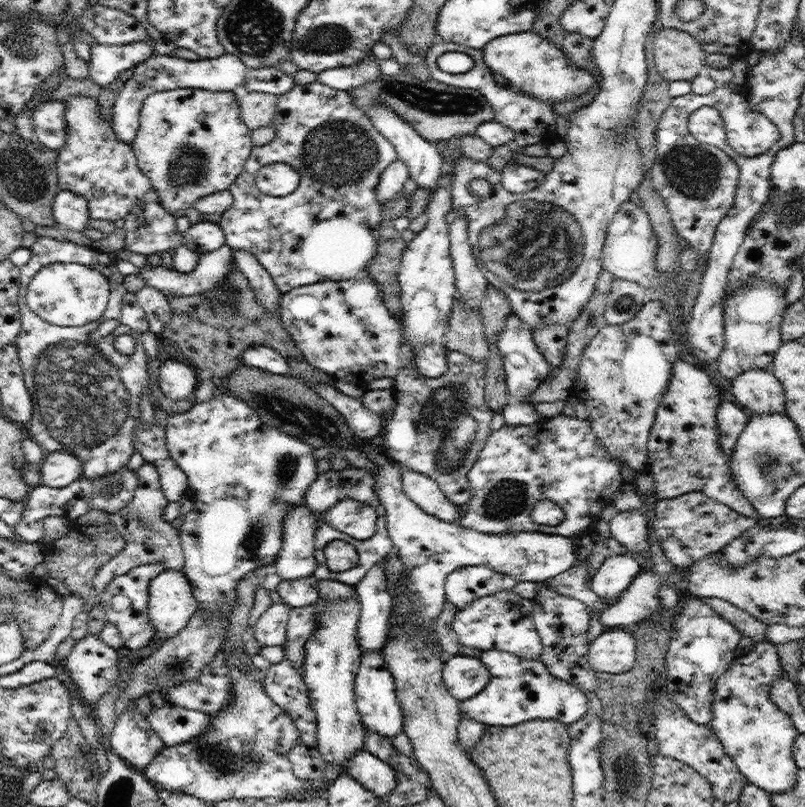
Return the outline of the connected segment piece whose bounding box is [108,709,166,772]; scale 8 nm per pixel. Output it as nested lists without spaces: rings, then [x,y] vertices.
[[[126,709],[122,715],[116,717],[115,723],[108,748],[129,766],[142,772],[166,744],[150,728],[146,717],[137,711]]]

